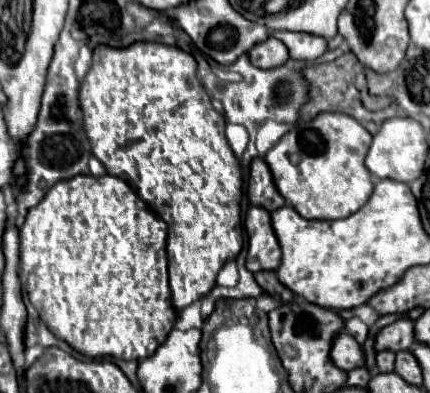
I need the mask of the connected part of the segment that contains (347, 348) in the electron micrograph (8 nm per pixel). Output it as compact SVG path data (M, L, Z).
M339 333L335 337L333 349L331 349L331 359L343 371L351 371L351 369L365 365L363 349L349 333Z

